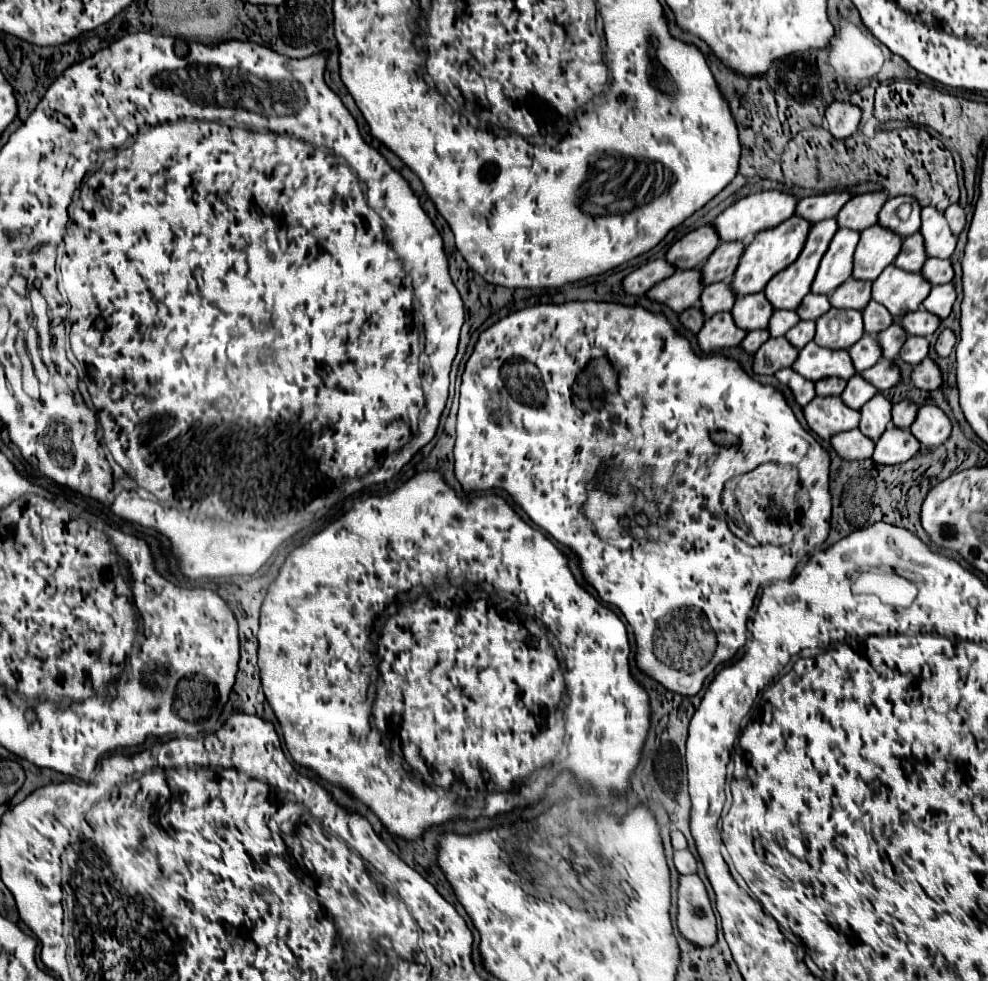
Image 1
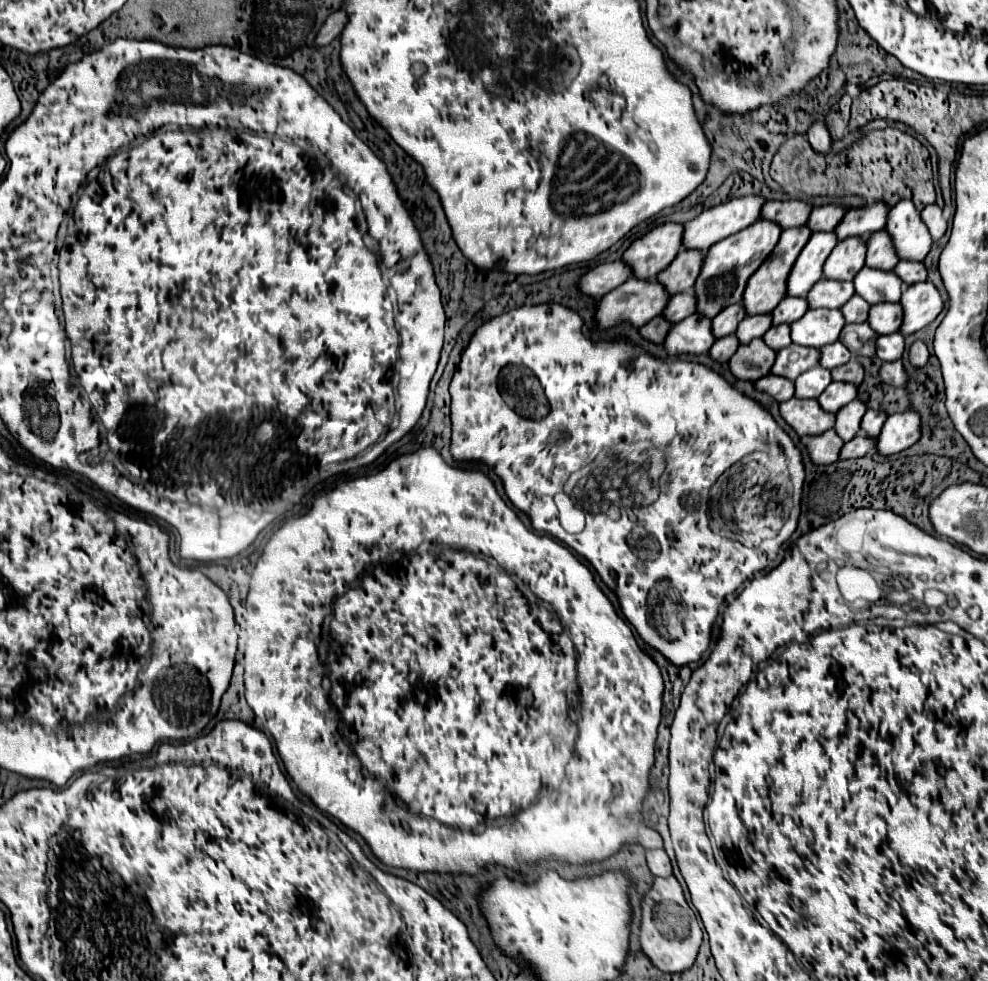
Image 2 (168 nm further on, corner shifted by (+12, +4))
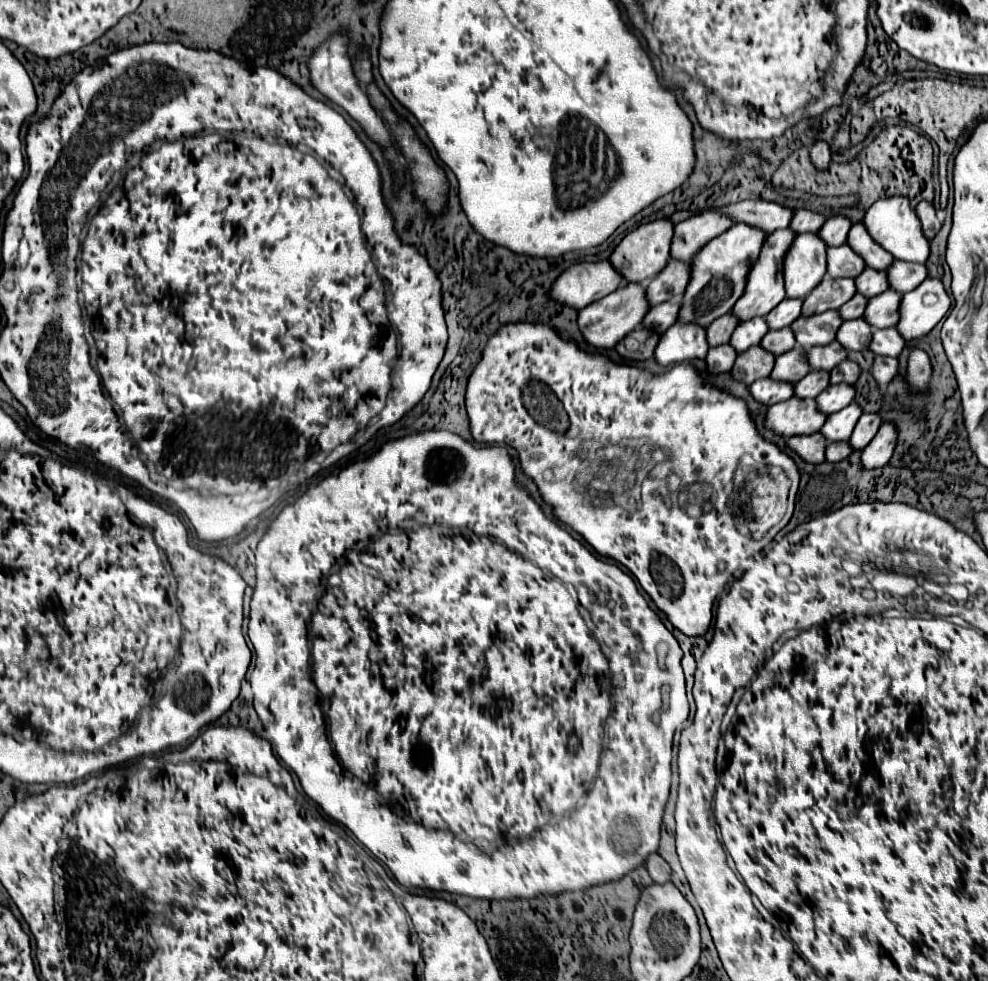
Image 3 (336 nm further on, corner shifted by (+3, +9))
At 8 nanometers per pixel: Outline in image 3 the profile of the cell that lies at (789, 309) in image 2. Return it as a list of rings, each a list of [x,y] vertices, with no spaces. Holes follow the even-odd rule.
[[[786,299],[780,301],[780,305],[776,305],[776,309],[772,309],[772,313],[768,313],[768,317],[764,319],[770,329],[784,329],[790,327],[800,317],[800,309],[802,299]]]

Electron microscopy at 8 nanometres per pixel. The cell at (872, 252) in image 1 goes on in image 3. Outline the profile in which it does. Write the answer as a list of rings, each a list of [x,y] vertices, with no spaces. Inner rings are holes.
[[[840,245],[840,247],[828,247],[828,275],[830,277],[858,277],[858,273],[862,273],[864,269],[864,261],[860,261],[860,257],[856,257],[856,253],[852,253],[852,249],[848,249],[848,245]]]

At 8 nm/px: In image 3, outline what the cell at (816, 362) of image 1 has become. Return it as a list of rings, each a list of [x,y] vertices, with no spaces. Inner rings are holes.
[[[792,349],[790,353],[778,355],[776,363],[774,363],[774,369],[770,373],[770,379],[774,379],[774,381],[790,381],[790,383],[800,381],[810,371],[804,357],[800,357],[800,351],[802,349]]]

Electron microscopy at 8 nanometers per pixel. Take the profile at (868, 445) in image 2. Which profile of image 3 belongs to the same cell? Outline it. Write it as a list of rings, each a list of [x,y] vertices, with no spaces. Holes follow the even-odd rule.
[[[838,441],[838,443],[828,443],[826,445],[826,461],[830,463],[838,463],[842,459],[846,459],[852,453],[852,449],[848,449],[848,443]]]

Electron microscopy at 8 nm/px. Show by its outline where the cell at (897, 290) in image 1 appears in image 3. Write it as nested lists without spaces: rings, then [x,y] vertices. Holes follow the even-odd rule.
[[[868,267],[854,279],[854,283],[856,283],[856,291],[860,295],[864,295],[866,299],[888,289],[888,281],[884,277],[884,271],[876,271],[876,269],[868,269]]]

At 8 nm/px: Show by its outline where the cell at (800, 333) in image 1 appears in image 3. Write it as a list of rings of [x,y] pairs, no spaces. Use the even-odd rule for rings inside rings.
[[[778,329],[778,331],[768,331],[764,335],[764,339],[760,341],[760,347],[772,355],[782,355],[790,349],[794,349],[796,341],[794,341],[794,333],[790,329]]]

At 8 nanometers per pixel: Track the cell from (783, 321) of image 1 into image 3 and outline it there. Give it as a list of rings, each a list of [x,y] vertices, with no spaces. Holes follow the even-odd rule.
[[[756,317],[752,321],[746,321],[746,323],[740,323],[736,327],[736,331],[732,333],[732,339],[730,339],[730,345],[734,347],[736,353],[742,353],[754,345],[760,343],[760,339],[768,333],[768,325],[762,317]]]

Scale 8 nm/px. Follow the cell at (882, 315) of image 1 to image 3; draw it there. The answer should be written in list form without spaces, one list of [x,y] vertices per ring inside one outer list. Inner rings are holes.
[[[856,293],[850,301],[846,301],[846,305],[842,305],[842,307],[838,309],[840,317],[842,317],[844,321],[846,321],[846,319],[858,319],[858,317],[862,317],[866,301],[868,301],[866,297],[860,297],[860,295]]]

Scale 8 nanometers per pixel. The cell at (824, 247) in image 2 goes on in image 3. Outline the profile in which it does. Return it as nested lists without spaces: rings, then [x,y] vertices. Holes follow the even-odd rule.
[[[816,233],[796,235],[784,255],[786,297],[804,299],[826,275],[826,245]]]

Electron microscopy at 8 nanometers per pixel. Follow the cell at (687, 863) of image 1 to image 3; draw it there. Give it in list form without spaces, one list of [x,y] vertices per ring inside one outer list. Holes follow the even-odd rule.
[[[652,853],[646,859],[646,869],[648,869],[648,873],[650,873],[654,883],[662,885],[662,883],[670,881],[670,867],[668,867],[668,863],[658,853]]]

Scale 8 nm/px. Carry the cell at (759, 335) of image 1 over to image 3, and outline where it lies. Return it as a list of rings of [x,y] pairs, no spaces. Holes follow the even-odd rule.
[[[720,345],[716,349],[710,349],[706,355],[706,367],[710,375],[720,375],[720,373],[728,373],[734,365],[736,359],[736,351],[730,345]]]

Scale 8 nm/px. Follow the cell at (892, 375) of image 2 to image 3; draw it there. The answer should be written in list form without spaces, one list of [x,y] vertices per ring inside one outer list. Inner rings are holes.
[[[874,357],[872,377],[878,385],[888,385],[898,371],[898,361],[894,357]]]

